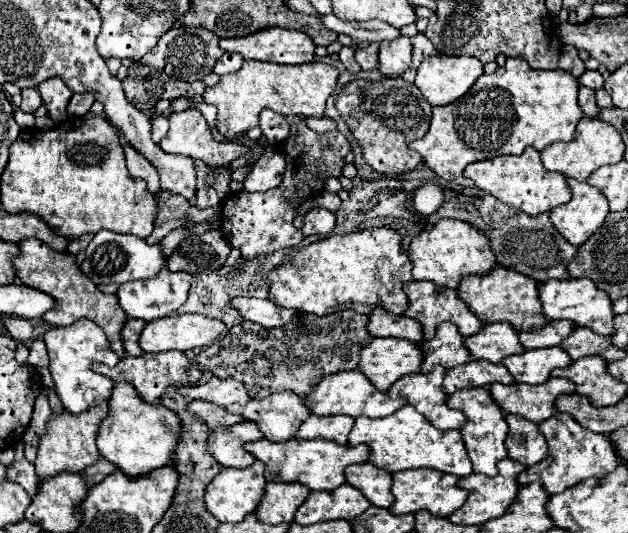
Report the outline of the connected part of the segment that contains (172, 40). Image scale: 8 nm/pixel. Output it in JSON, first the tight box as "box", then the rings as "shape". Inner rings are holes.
{"box":[142,27,224,83],"shape":[[[172,27],[170,31],[166,31],[166,35],[160,37],[156,47],[148,55],[144,55],[142,63],[162,69],[174,79],[184,79],[186,83],[202,81],[204,75],[212,73],[216,61],[224,55],[218,41],[220,41],[218,35],[212,35],[208,29],[202,29],[202,27]]]}

